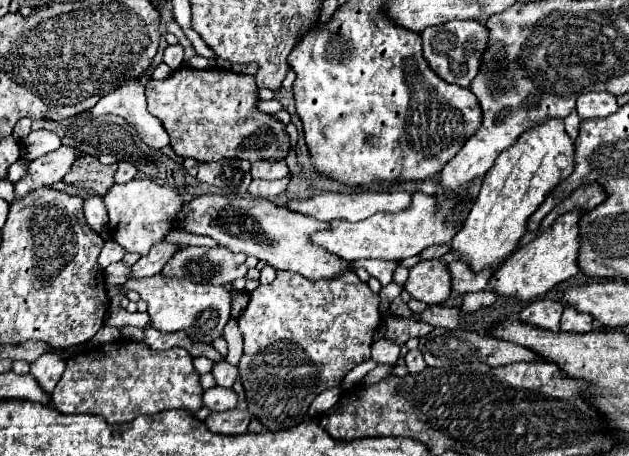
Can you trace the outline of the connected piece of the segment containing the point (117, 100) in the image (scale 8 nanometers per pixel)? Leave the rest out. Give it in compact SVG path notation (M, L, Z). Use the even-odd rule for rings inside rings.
M139 79L127 81L115 91L107 93L105 97L99 99L99 103L91 109L91 115L101 117L101 115L121 115L131 123L131 127L137 131L137 135L147 143L151 149L161 151L163 147L169 145L169 135L163 131L163 125L159 119L155 119L147 111L147 99L145 99L145 85Z

